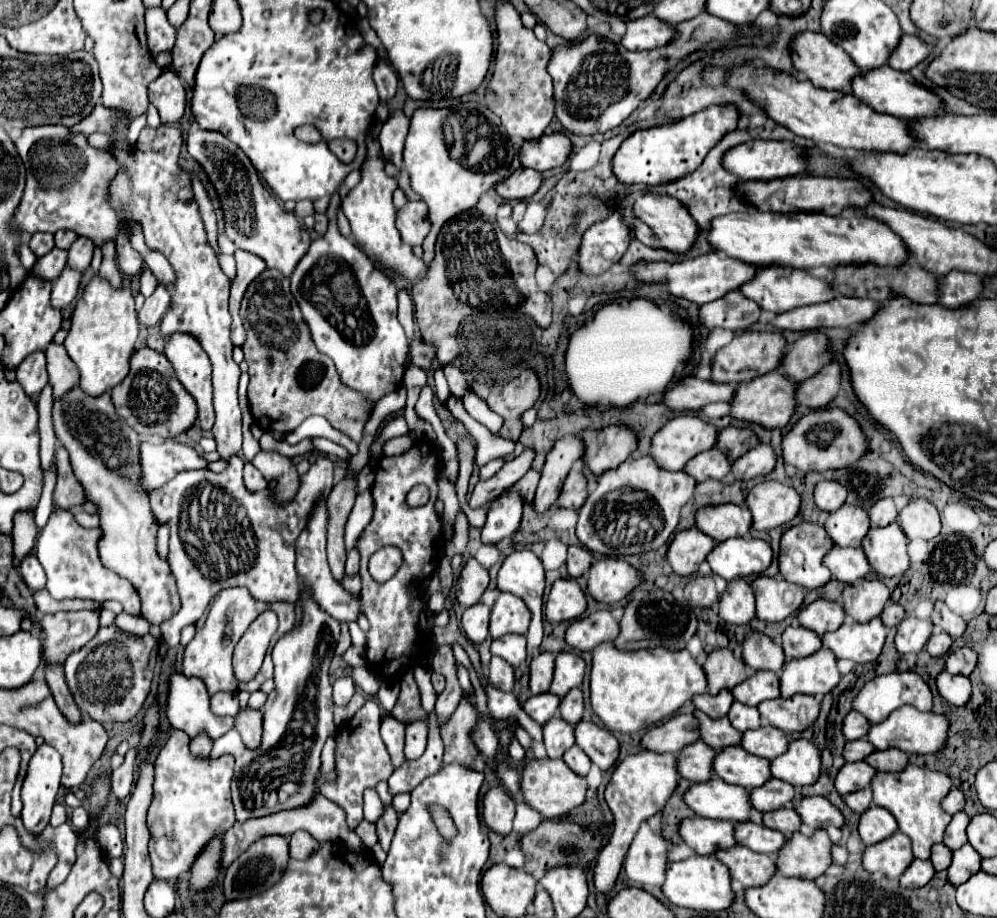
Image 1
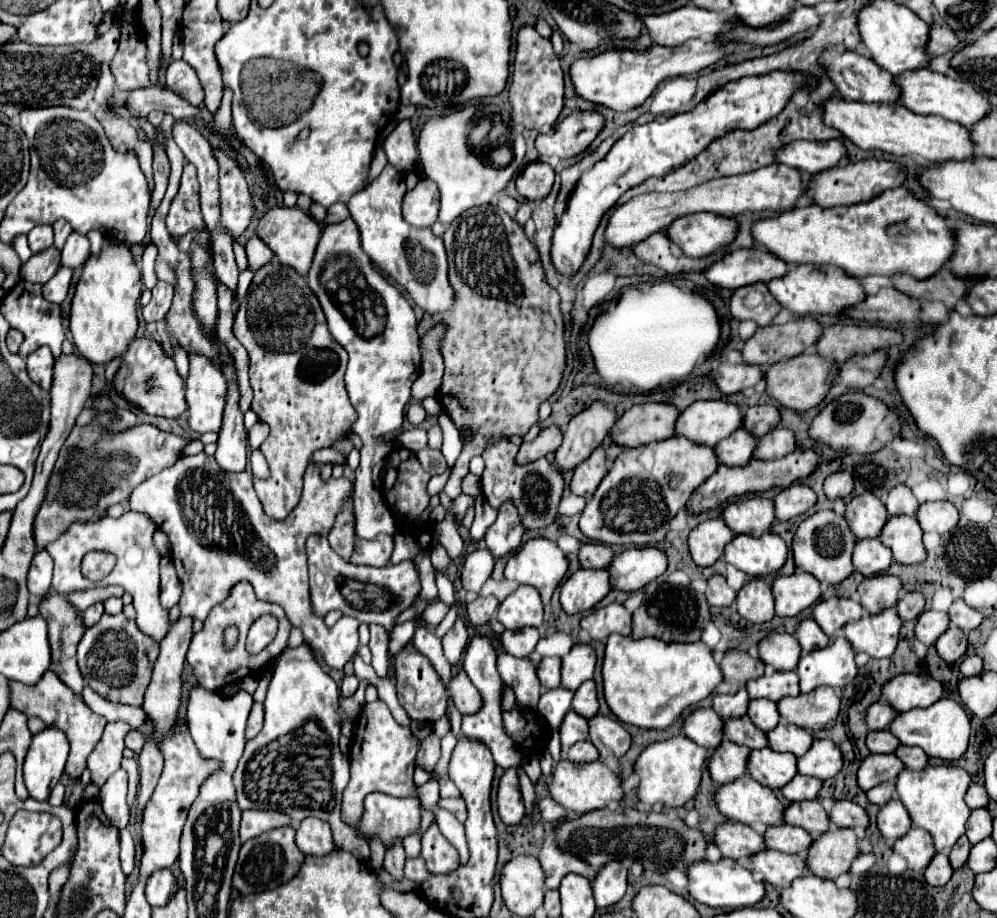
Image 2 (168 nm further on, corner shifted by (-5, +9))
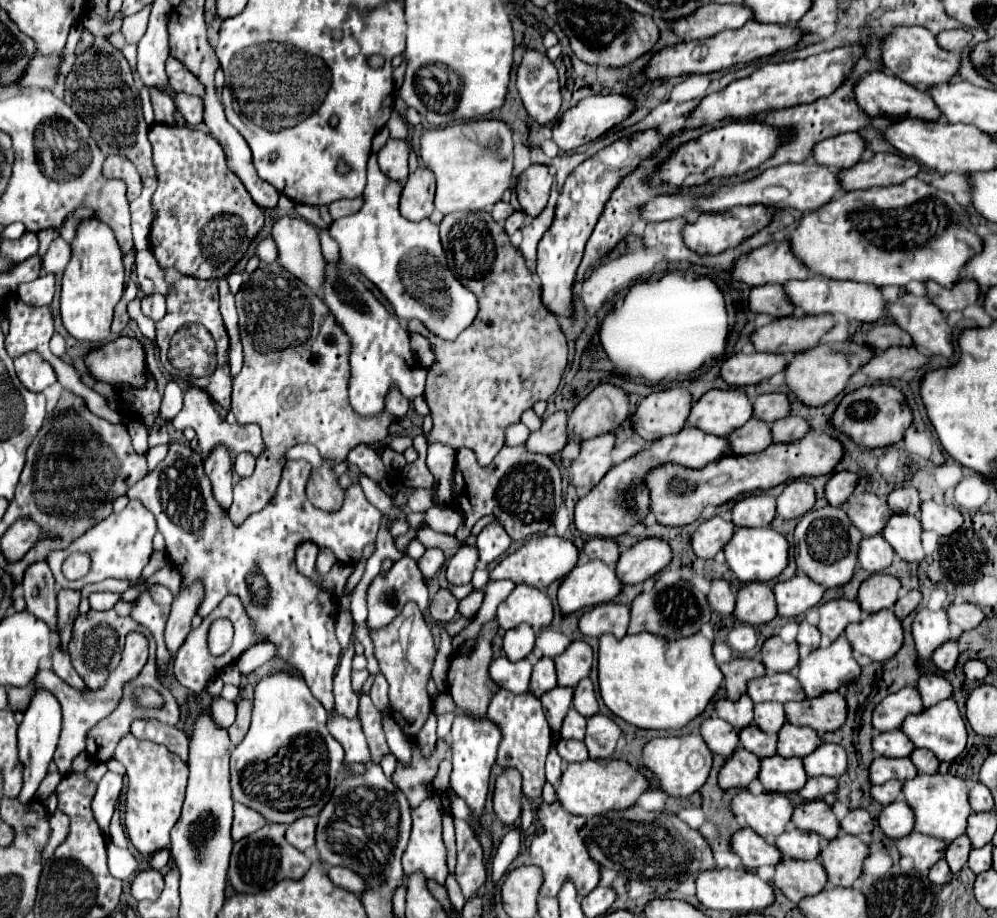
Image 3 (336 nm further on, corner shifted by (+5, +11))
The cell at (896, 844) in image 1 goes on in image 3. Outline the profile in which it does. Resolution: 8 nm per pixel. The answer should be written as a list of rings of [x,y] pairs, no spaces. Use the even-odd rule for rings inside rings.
[[[910,833],[898,841],[898,851],[902,857],[912,857],[914,867],[920,873],[926,873],[932,863],[940,861],[946,851],[946,843],[942,839],[932,839],[930,835]]]

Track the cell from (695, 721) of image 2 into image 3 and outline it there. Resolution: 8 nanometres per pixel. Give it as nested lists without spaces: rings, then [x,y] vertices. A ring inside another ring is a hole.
[[[718,717],[706,719],[702,723],[702,737],[708,743],[712,753],[718,753],[724,757],[730,757],[740,743],[738,731],[732,725],[728,725],[724,719],[718,719]]]

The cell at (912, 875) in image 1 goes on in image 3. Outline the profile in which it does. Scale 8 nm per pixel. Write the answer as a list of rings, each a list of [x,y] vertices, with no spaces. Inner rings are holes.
[[[942,859],[940,863],[936,863],[936,865],[930,869],[930,873],[928,873],[928,879],[932,879],[932,883],[936,883],[936,885],[950,883],[952,877],[954,877],[954,875],[952,875],[952,871],[950,871],[946,859]]]

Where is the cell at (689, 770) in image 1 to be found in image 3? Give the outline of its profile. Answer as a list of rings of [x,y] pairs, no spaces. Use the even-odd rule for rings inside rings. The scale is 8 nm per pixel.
[[[744,747],[736,749],[736,755],[726,761],[726,765],[720,771],[720,787],[732,789],[732,787],[748,787],[760,771],[760,759],[752,755],[750,751],[744,751]]]

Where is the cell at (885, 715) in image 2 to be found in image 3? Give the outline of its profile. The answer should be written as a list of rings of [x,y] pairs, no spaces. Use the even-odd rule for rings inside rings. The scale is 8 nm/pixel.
[[[904,687],[892,695],[888,695],[882,703],[876,705],[872,723],[878,733],[888,733],[900,729],[908,715],[918,715],[924,711],[920,693],[916,687]]]

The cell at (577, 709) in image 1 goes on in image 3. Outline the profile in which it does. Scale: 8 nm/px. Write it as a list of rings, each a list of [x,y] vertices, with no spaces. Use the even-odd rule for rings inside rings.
[[[586,677],[578,683],[578,687],[574,689],[574,709],[578,713],[582,713],[584,717],[592,717],[598,713],[598,701],[594,695],[594,687],[592,681]]]

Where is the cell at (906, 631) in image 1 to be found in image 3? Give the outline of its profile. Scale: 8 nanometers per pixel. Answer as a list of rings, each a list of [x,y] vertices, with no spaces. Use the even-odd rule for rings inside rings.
[[[920,609],[914,623],[912,623],[912,635],[914,635],[914,641],[916,641],[918,655],[930,667],[934,667],[932,653],[936,651],[936,647],[940,647],[946,641],[952,641],[946,613],[944,611]]]

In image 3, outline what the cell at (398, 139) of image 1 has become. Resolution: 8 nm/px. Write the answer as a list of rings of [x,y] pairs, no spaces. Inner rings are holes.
[[[388,139],[388,143],[378,153],[380,171],[388,179],[404,183],[408,179],[408,153],[410,153],[410,147],[406,141]]]

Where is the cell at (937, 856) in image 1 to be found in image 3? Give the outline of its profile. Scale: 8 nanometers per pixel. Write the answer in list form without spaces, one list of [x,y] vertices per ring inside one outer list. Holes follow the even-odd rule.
[[[960,835],[958,839],[954,839],[950,845],[948,845],[948,851],[946,851],[946,861],[950,865],[950,869],[954,873],[958,873],[966,861],[968,861],[968,855],[972,851],[972,843],[968,839],[968,835]]]

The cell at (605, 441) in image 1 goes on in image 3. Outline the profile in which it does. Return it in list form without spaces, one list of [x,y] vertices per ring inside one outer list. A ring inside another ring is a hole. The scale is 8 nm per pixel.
[[[668,389],[652,393],[636,405],[634,411],[634,431],[646,439],[654,441],[666,435],[676,435],[684,429],[686,419],[692,409],[692,395],[688,389]]]

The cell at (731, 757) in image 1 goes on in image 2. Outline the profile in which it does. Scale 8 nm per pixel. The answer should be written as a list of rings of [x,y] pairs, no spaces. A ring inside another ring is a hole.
[[[770,747],[754,749],[748,755],[748,773],[770,789],[780,789],[796,775],[796,757],[790,753],[778,753]]]

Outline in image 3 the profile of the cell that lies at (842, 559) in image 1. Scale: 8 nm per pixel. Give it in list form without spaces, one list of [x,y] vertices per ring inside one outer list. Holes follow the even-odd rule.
[[[882,535],[874,537],[864,537],[864,543],[860,543],[860,567],[866,569],[868,573],[880,573],[886,567],[892,565],[894,559],[894,549],[886,543]]]

